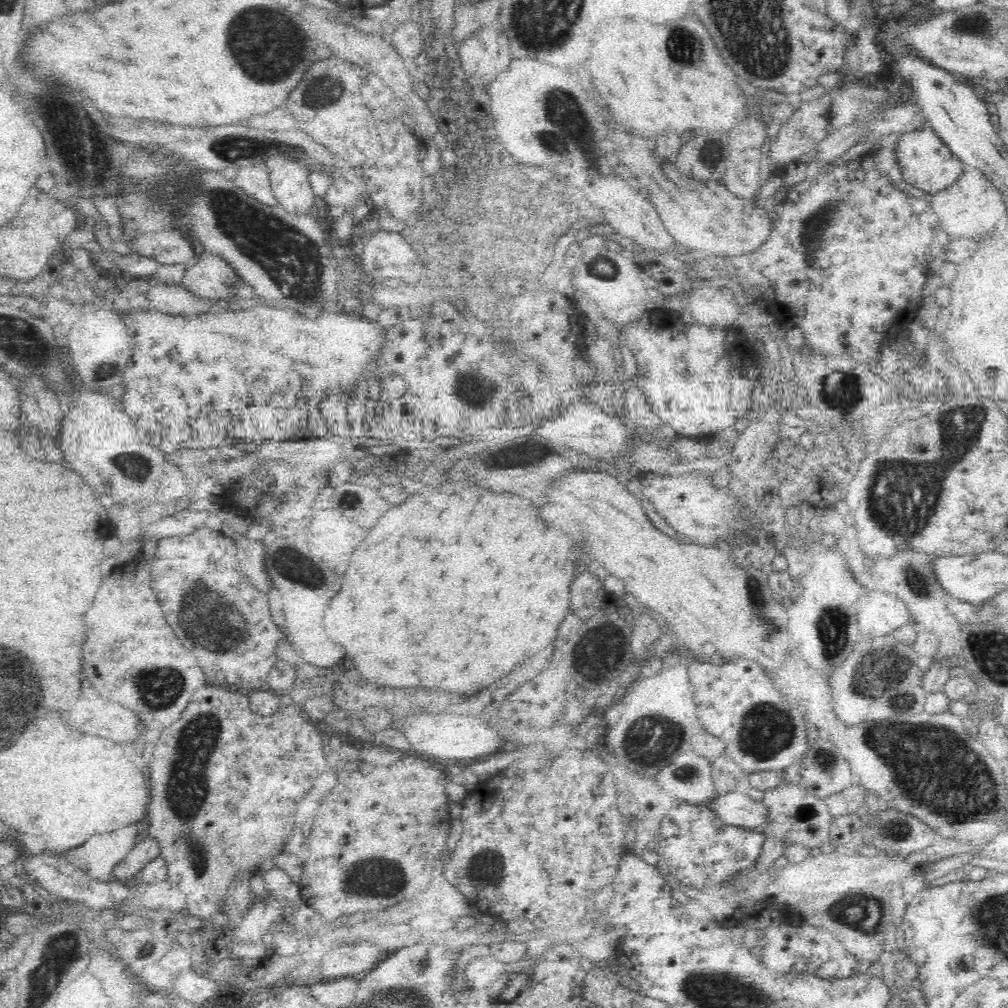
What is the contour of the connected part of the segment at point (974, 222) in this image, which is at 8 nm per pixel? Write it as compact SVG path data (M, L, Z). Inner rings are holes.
M965 169L956 182L950 184L946 190L928 197L936 216L940 218L940 226L950 236L972 236L978 230L986 230L990 224L996 224L1002 214L1006 214L1006 206L1002 202L1001 192L984 175L971 169Z

